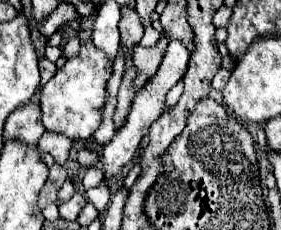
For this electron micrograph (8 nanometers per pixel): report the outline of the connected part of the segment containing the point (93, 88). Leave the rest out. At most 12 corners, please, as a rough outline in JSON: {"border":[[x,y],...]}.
{"border":[[87,42],[41,88],[41,118],[75,140],[101,124],[107,56]]}

